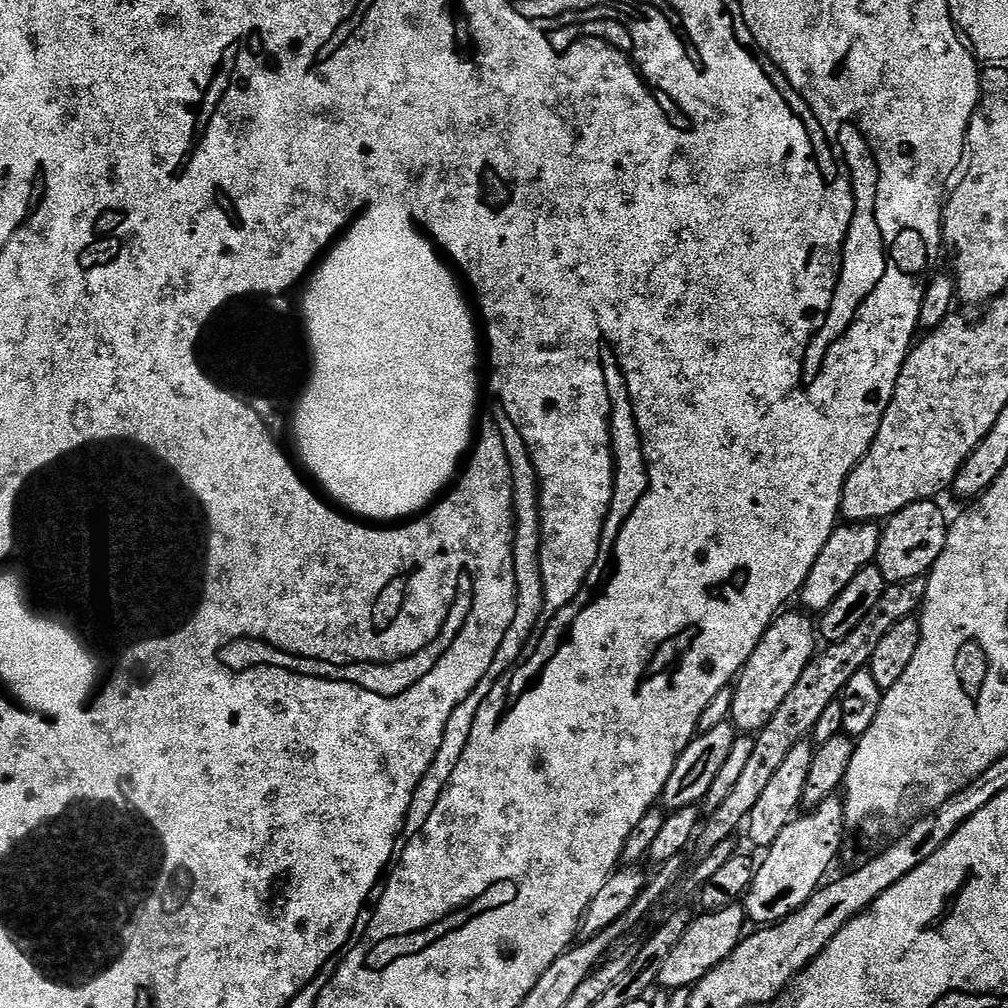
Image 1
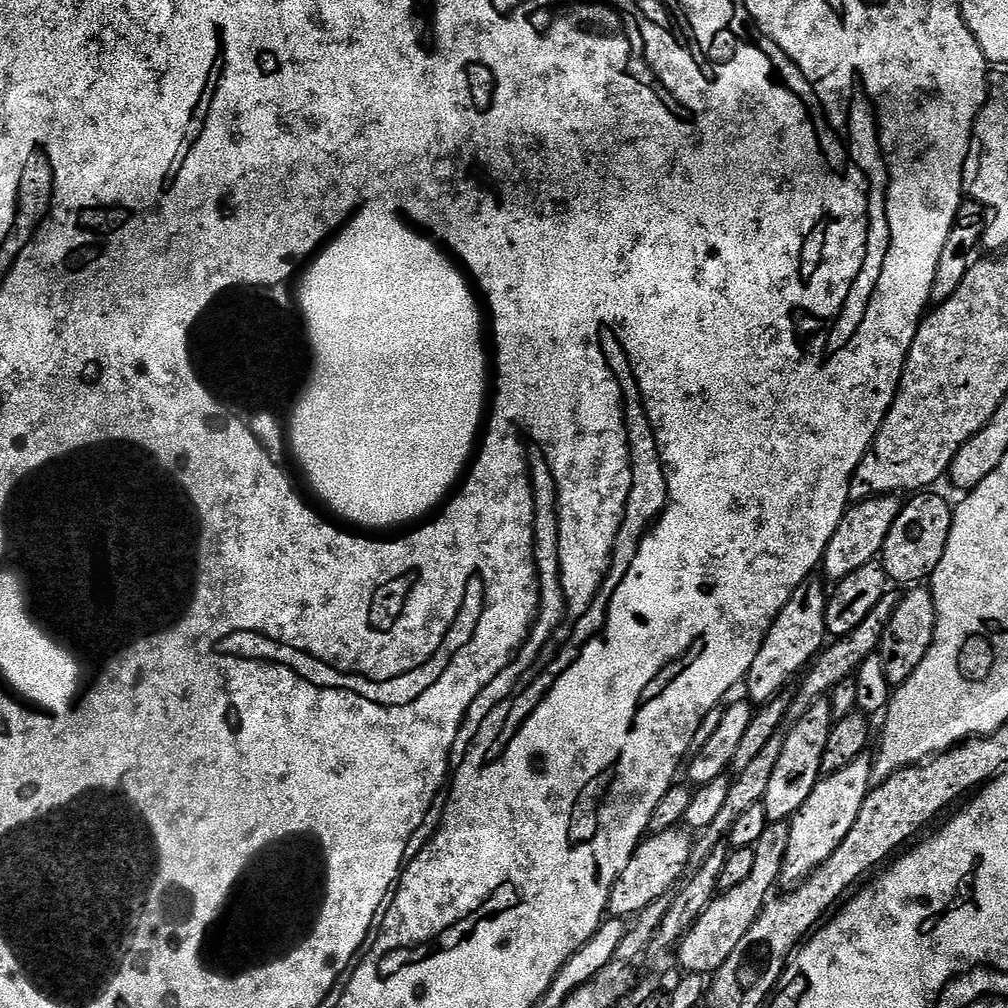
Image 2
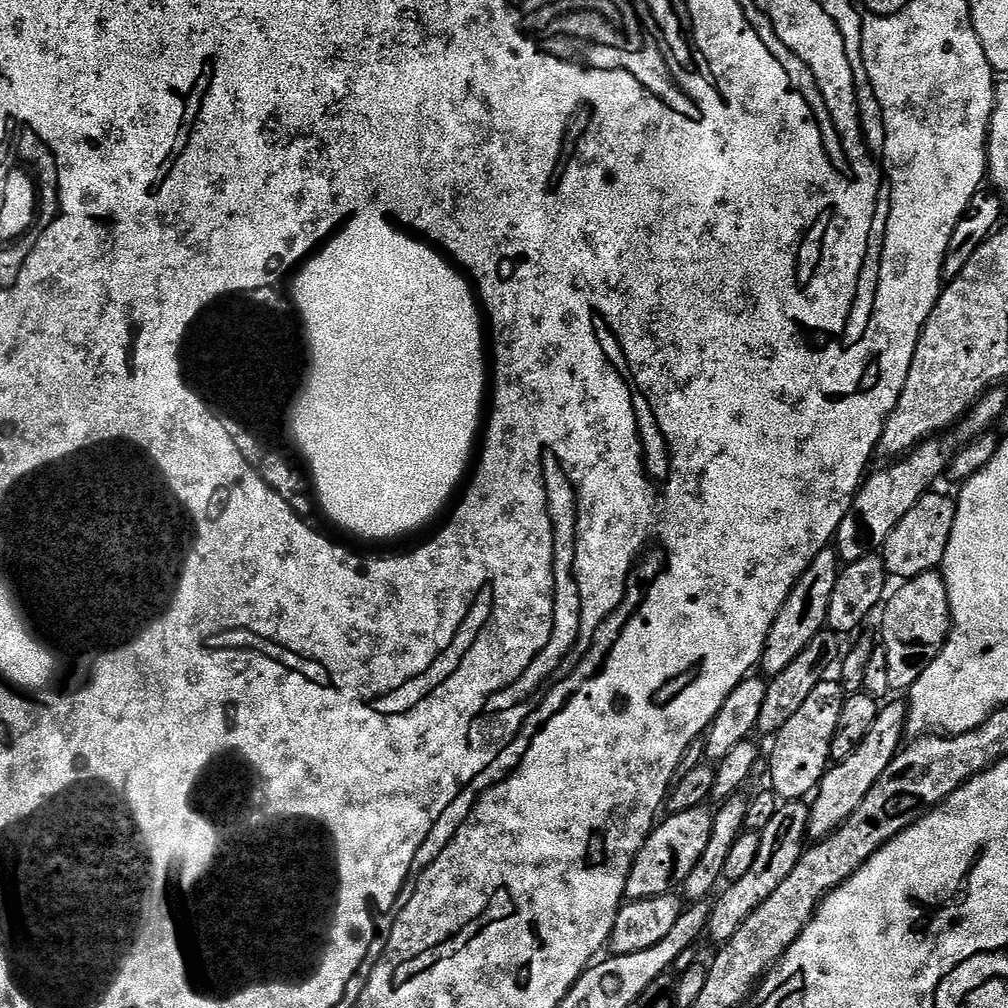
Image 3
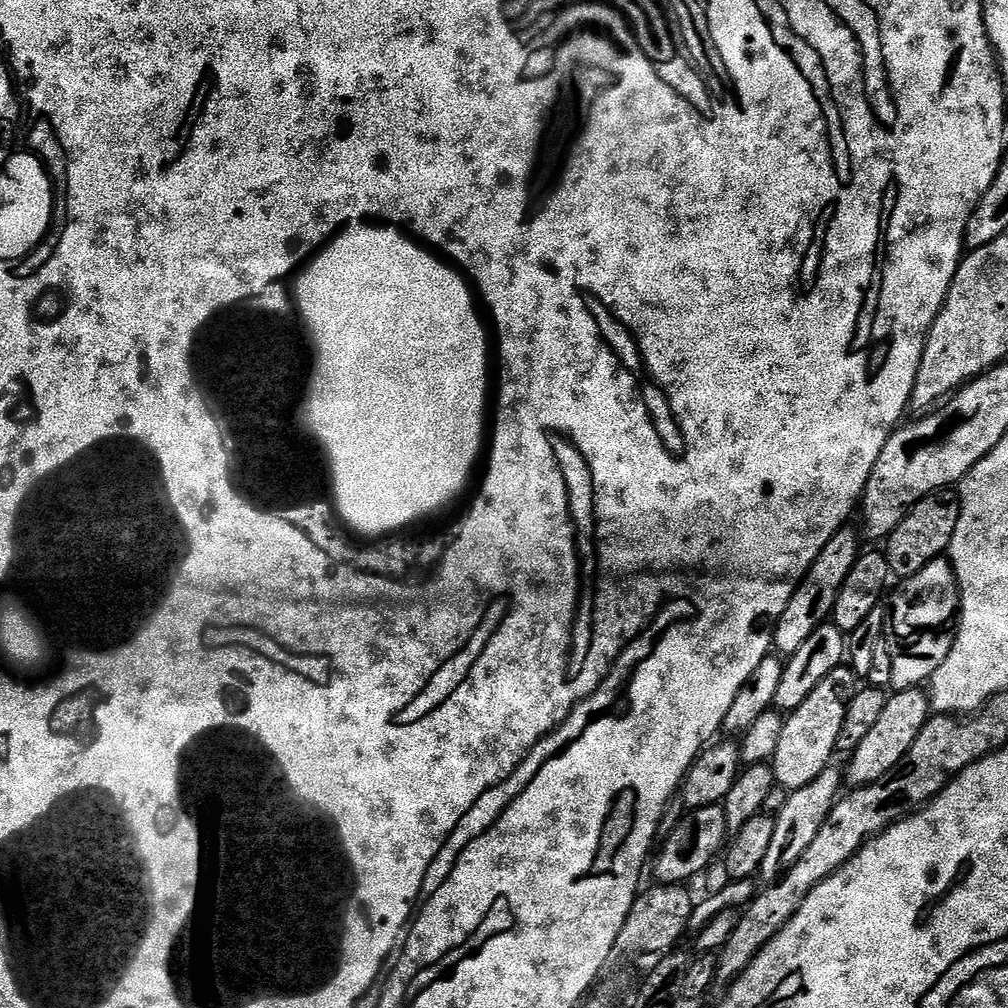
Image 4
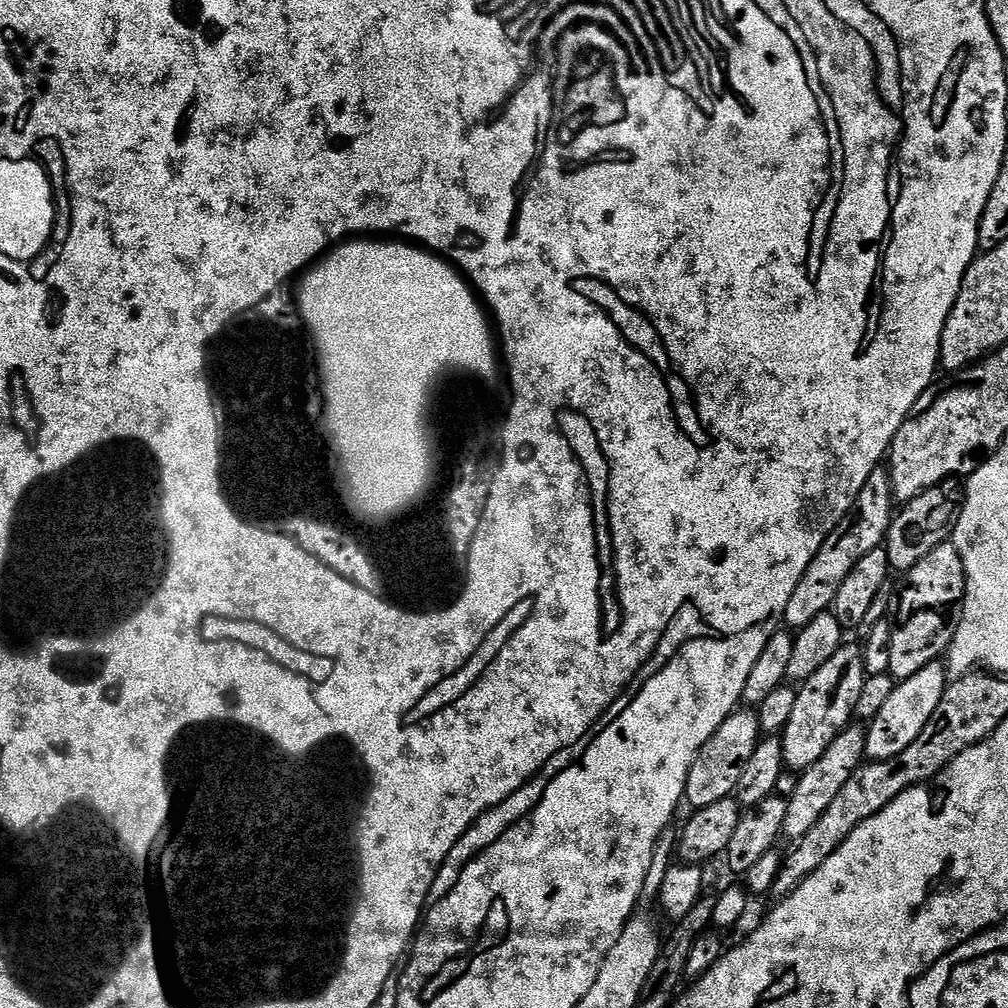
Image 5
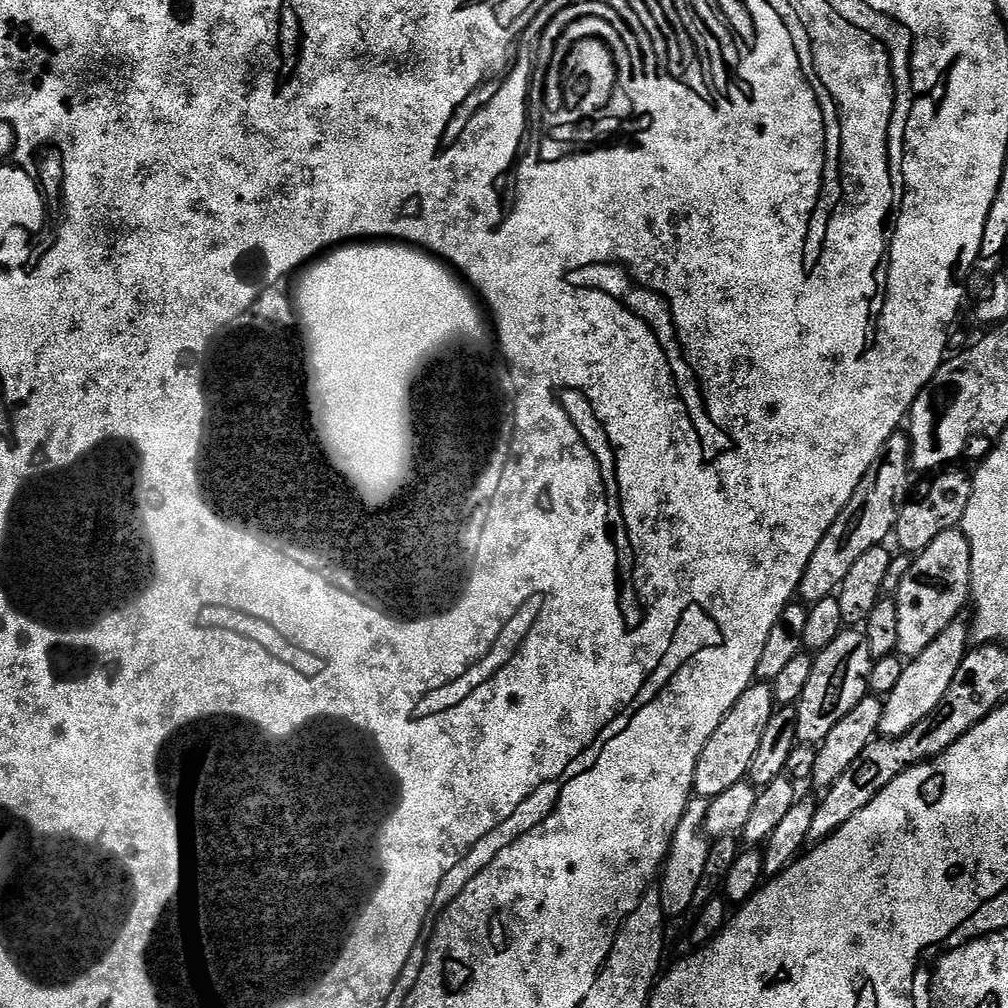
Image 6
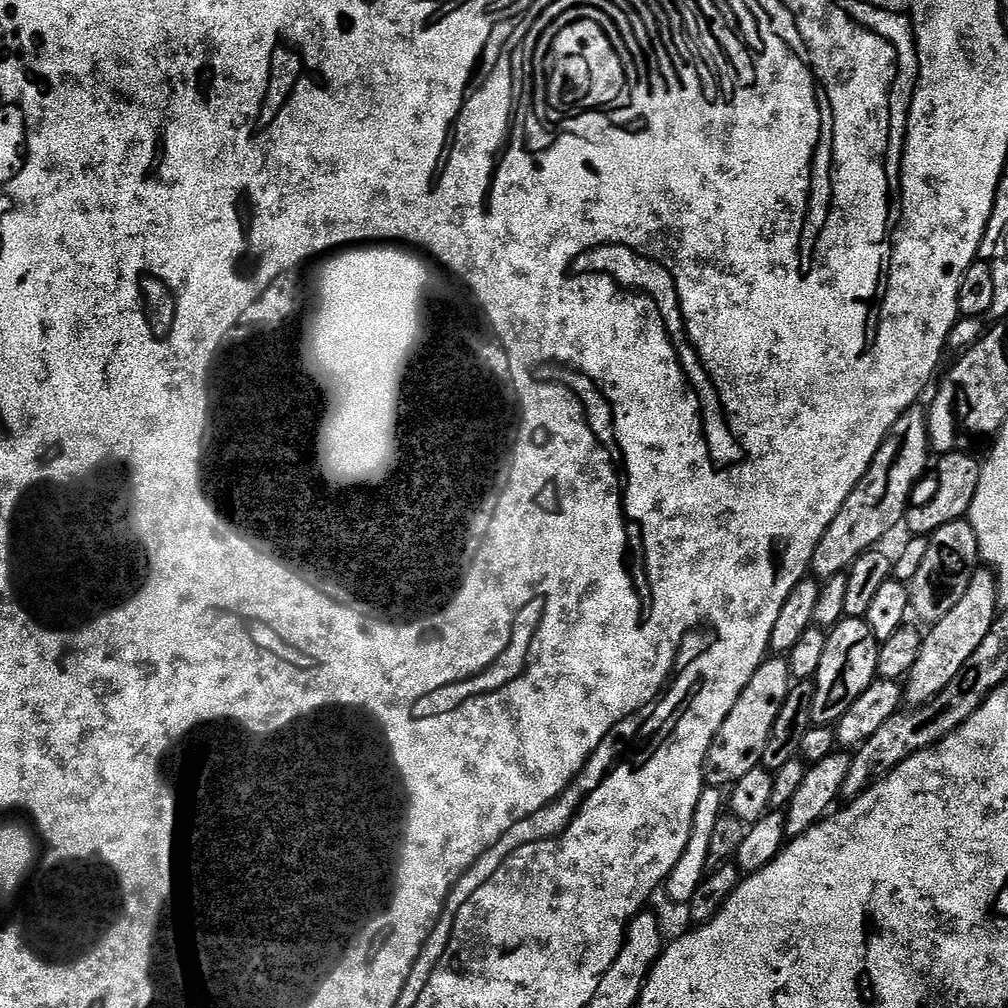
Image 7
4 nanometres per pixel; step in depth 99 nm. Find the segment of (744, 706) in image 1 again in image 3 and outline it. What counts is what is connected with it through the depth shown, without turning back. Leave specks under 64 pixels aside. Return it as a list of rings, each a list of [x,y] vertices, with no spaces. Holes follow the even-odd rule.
[[[835,547],[822,549],[786,598],[778,618],[774,618],[774,626],[770,626],[770,634],[766,638],[766,646],[758,665],[759,671],[765,677],[782,674],[782,670],[786,670],[786,666],[790,666],[790,662],[794,662],[794,658],[798,658],[798,654],[802,654],[802,650],[810,646],[810,638],[825,631],[830,610],[830,594],[834,594],[834,582],[838,582],[839,577],[840,568]]]

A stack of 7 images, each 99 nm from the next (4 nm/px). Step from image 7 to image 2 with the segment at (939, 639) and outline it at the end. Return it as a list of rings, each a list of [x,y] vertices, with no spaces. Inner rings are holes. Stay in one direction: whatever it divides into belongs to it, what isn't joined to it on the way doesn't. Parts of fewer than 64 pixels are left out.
[[[865,754],[854,758],[850,766],[842,766],[842,770],[821,775],[820,781],[810,790],[810,798],[802,802],[802,806],[793,814],[788,829],[790,842],[786,846],[786,858],[782,862],[780,884],[795,886],[801,884],[838,846],[842,846],[842,838],[850,834],[850,826],[858,819],[858,810],[862,810],[862,802],[866,802],[868,793],[874,787],[872,778],[873,757]]]

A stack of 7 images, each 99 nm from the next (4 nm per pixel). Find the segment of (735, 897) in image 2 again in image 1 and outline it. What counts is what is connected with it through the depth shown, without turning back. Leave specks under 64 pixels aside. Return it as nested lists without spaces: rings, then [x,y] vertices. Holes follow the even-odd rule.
[[[739,903],[731,904],[729,908],[718,908],[697,915],[692,925],[682,934],[682,942],[674,946],[674,954],[666,961],[660,975],[659,987],[661,989],[675,990],[677,988],[692,988],[710,970],[714,970],[723,960],[730,958],[746,935],[746,912]]]

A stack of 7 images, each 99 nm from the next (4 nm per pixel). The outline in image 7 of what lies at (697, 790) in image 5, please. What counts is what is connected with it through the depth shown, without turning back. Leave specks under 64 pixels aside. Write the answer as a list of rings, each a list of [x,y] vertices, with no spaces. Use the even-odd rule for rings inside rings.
[[[768,658],[758,666],[758,670],[754,670],[754,678],[750,678],[738,702],[734,702],[734,710],[726,714],[726,722],[722,722],[722,726],[718,726],[718,734],[714,734],[714,742],[704,763],[704,782],[707,787],[727,789],[744,775],[750,774],[750,770],[761,767],[760,759],[762,750],[766,750],[766,738],[770,738],[770,730],[774,730],[778,710],[782,710],[782,702],[786,702],[793,683],[787,659]]]

